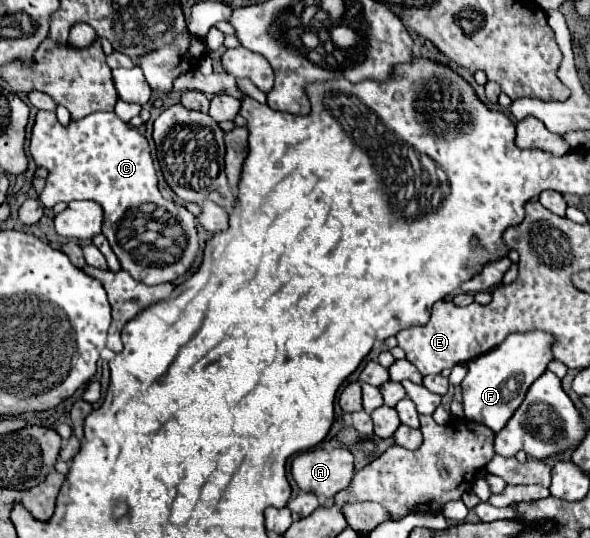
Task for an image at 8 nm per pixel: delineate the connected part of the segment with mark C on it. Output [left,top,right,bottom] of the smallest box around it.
[30,111,200,285]

